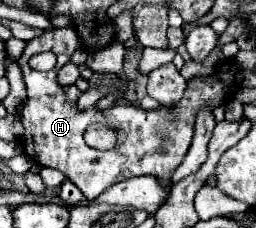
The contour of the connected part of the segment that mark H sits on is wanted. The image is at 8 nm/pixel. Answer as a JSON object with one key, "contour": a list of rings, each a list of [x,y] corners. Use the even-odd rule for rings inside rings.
{"contour":[[[71,26],[45,32],[41,38],[27,42],[23,56],[17,60],[27,88],[27,100],[21,108],[21,122],[25,128],[21,138],[23,138],[23,150],[31,160],[41,164],[43,168],[61,170],[85,194],[87,200],[95,200],[109,186],[133,176],[149,174],[159,180],[171,180],[173,172],[183,162],[191,146],[197,112],[201,108],[215,110],[217,106],[223,106],[237,92],[235,78],[239,70],[231,60],[225,60],[215,74],[191,78],[187,82],[183,98],[171,108],[159,106],[155,110],[145,110],[135,104],[115,104],[107,110],[97,110],[95,106],[79,110],[75,102],[69,102],[65,98],[63,86],[57,82],[59,68],[69,62],[75,50],[77,50],[77,32]],[[47,50],[51,50],[57,56],[57,66],[51,72],[31,70],[27,60],[37,52]],[[95,122],[109,124],[117,130],[119,140],[115,148],[101,152],[85,144],[85,128]]]}

